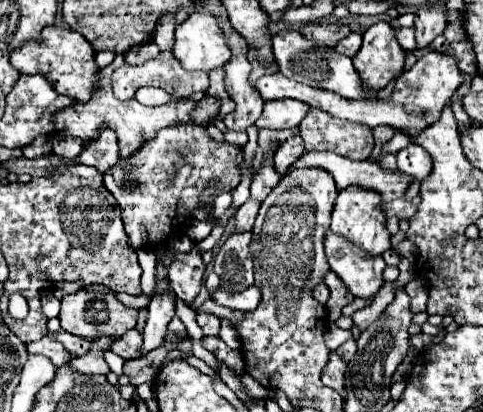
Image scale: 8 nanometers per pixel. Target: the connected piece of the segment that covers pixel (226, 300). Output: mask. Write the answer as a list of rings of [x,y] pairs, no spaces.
[[[256,285],[248,287],[246,291],[238,293],[238,295],[230,295],[226,293],[224,289],[218,289],[212,299],[218,303],[218,305],[224,305],[224,307],[230,307],[230,309],[238,309],[238,311],[254,311],[254,307],[258,307],[260,299],[262,299],[262,293]]]

